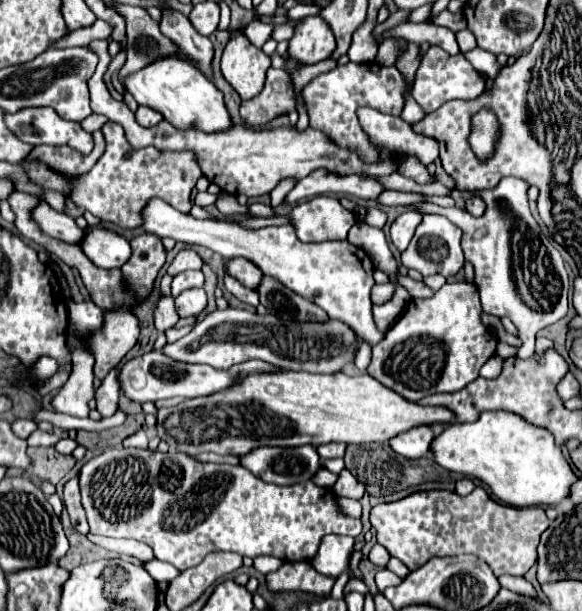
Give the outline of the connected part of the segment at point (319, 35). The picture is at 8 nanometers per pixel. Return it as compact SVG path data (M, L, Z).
M319 16L303 18L303 22L295 28L295 36L289 42L289 58L295 62L309 66L321 60L327 60L335 50L335 36L327 22Z

